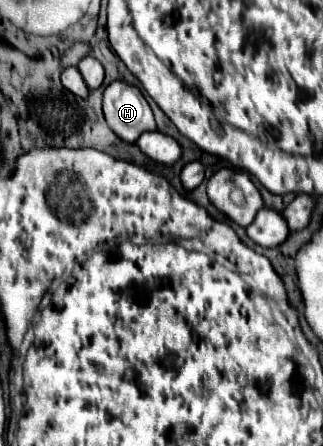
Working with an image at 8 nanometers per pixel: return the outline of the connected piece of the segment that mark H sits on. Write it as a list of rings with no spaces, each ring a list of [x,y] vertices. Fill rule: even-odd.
[[[120,80],[106,86],[102,110],[108,128],[128,144],[134,144],[140,134],[156,130],[152,110],[140,88]]]

